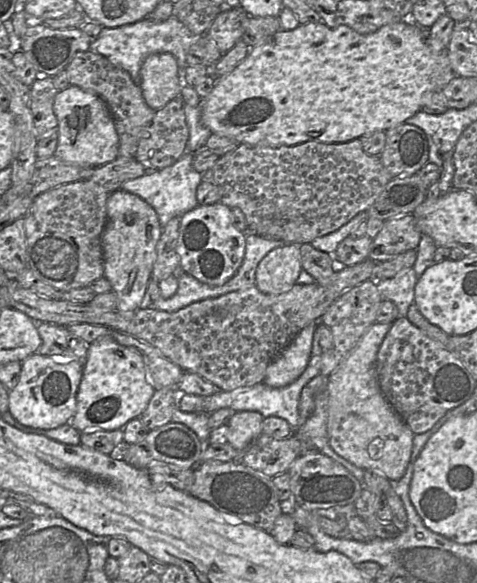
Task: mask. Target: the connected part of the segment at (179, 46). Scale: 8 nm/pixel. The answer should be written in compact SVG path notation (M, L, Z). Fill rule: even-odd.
M176 16L165 21L155 22L149 18L120 27L103 27L98 38L90 44L90 51L101 54L116 66L130 73L139 83L140 70L147 56L154 53L171 53L179 65L179 77L182 87L185 85L185 73L188 67L186 55L189 48L205 35L191 32Z

